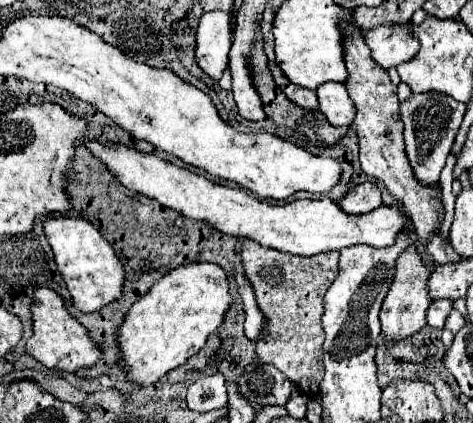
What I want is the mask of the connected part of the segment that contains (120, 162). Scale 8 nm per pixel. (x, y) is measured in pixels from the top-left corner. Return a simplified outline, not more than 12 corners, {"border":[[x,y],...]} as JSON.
{"border":[[85,141],[127,189],[223,233],[309,257],[385,247],[403,213],[327,197],[273,205],[139,153]]}

